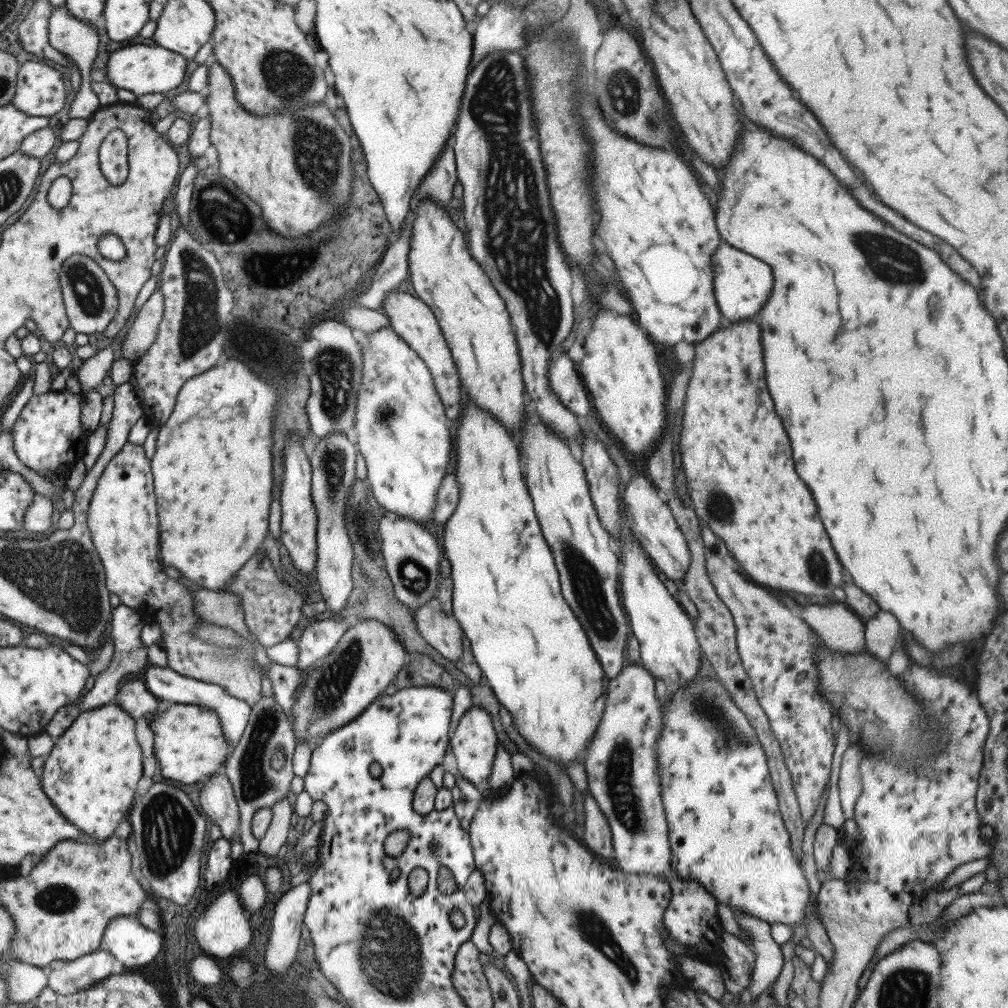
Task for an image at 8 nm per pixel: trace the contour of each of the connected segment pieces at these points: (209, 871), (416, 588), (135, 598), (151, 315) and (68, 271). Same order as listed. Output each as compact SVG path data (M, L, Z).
M223 836L214 841L208 858L206 858L206 872L204 872L204 882L210 888L214 888L228 876L234 860L231 857L231 843Z
M390 511L380 518L380 540L382 540L382 554L385 567L392 581L396 598L405 604L412 613L436 596L437 586L441 580L440 558L443 551L440 550L436 538L428 532L420 523L399 517Z
M126 442L126 445L122 447L122 450L110 460L110 462L106 465L106 468L103 470L103 473L99 476L98 484L94 489L92 498L90 499L90 504L87 510L87 525L92 537L93 545L99 554L102 566L105 570L105 581L107 589L110 593L117 594L120 597L121 603L129 606L130 608L143 608L144 612L152 612L152 616L156 616L156 623L160 623L163 627L165 627L166 631L164 631L164 641L162 646L164 647L165 652L168 654L168 667L174 672L180 674L180 676L187 678L194 678L194 680L200 680L202 682L208 682L208 684L216 684L216 686L220 686L224 688L224 690L228 691L232 696L239 698L240 700L245 700L250 707L254 707L254 704L258 702L263 696L260 694L262 690L262 676L259 670L259 667L256 667L256 663L252 658L252 655L248 653L248 650L244 650L240 647L220 647L220 645L216 645L216 643L210 643L209 640L203 640L203 638L196 638L196 636L192 636L190 632L192 627L197 621L196 613L194 613L194 609L192 609L192 591L188 591L188 588L184 587L184 585L178 583L178 581L174 579L170 579L164 573L165 567L158 558L158 554L160 554L160 543L158 542L158 518L156 518L156 498L154 498L154 485L153 485L153 477L151 474L151 461L150 458L146 456L144 453L144 446L142 445L132 445L130 442Z
M156 288L122 334L125 338L122 359L134 362L150 348L156 338L160 321L163 320L164 306L163 292Z
M81 254L68 257L59 268L59 285L64 307L70 328L78 334L94 334L95 332L105 332L108 324L118 312L118 302L116 287L102 270L102 267L89 256Z

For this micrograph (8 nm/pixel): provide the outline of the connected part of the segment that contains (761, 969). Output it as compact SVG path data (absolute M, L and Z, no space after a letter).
M734 913L734 921L740 928L751 932L755 963L751 972L751 983L746 990L748 998L757 998L772 985L784 968L784 954L780 945L770 935L770 923L766 923L755 917Z

